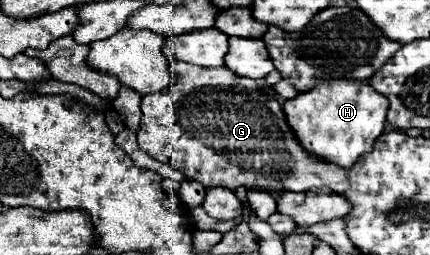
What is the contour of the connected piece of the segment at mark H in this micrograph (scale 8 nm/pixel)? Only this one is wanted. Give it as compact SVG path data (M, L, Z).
M332 80L332 84L320 84L320 88L304 92L304 96L298 94L284 102L282 110L296 140L308 154L348 170L362 154L372 152L376 138L384 132L388 100L372 92L368 82Z

